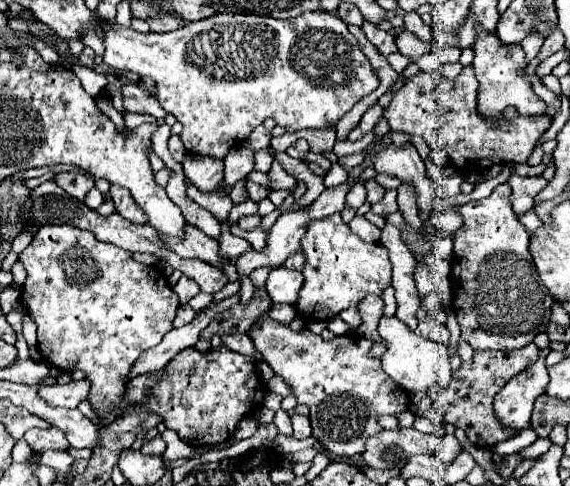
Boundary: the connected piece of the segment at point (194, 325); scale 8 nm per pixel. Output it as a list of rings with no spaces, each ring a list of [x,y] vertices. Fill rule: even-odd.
[[[239,294],[219,302],[215,306],[205,308],[201,314],[197,314],[197,318],[191,324],[187,324],[183,328],[173,328],[171,332],[167,332],[167,336],[163,336],[163,340],[155,348],[149,348],[147,352],[143,352],[143,356],[139,356],[139,360],[135,360],[135,364],[131,366],[131,376],[127,376],[127,378],[161,372],[181,350],[195,346],[195,342],[199,340],[199,334],[207,328],[207,324],[211,322],[211,318],[217,312],[229,310],[237,302],[239,302]]]

